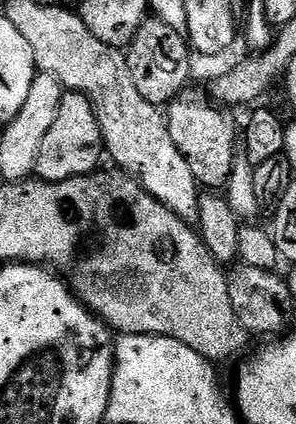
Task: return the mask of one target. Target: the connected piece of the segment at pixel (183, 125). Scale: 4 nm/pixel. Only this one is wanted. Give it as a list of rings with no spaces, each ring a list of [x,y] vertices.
[[[192,92],[181,93],[177,100],[167,106],[166,120],[170,139],[174,139],[174,147],[182,151],[182,159],[186,159],[190,166],[197,186],[208,191],[220,191],[227,186],[238,156],[236,125],[223,113],[225,110],[219,104],[213,103],[210,97],[208,102],[206,94]]]

